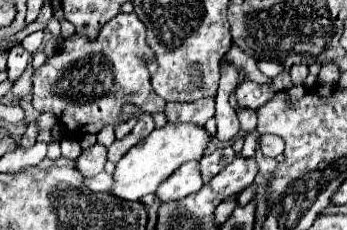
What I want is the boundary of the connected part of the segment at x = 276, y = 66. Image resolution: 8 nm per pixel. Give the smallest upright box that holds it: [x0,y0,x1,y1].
[258,61,284,78]

